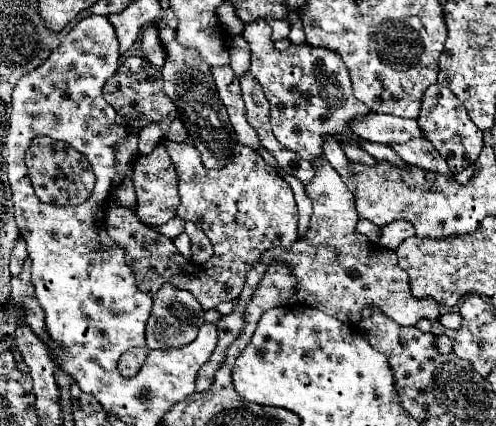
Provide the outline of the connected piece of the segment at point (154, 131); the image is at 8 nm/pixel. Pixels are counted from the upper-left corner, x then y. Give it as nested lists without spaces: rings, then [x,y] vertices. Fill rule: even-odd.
[[[145,126],[145,130],[139,132],[139,152],[149,154],[159,144],[161,138],[163,138],[163,134],[161,134],[159,126]]]

